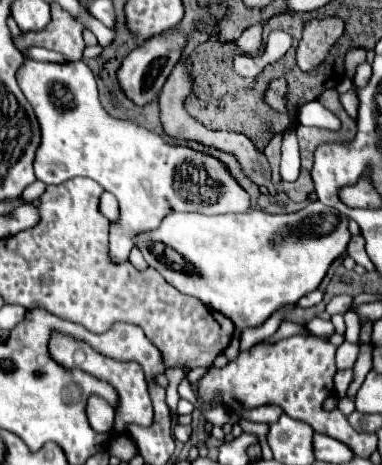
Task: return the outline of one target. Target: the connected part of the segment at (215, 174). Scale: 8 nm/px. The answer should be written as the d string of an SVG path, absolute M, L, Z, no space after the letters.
M27 60L19 70L19 84L27 100L31 102L37 120L41 124L41 146L35 158L35 174L43 184L61 184L75 176L93 178L103 186L103 190L111 192L121 208L119 222L111 224L109 234L109 258L115 264L121 264L129 258L133 248L131 238L143 230L153 230L157 222L167 214L167 210L175 210L177 202L181 202L181 212L199 212L199 214L227 214L227 212L247 212L251 208L249 194L237 184L227 166L217 158L195 152L187 146L171 146L159 134L149 132L143 126L137 126L129 120L111 118L97 96L97 84L89 66L79 62L67 64L47 64Z

